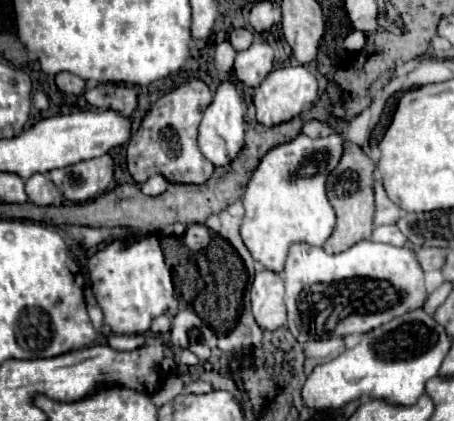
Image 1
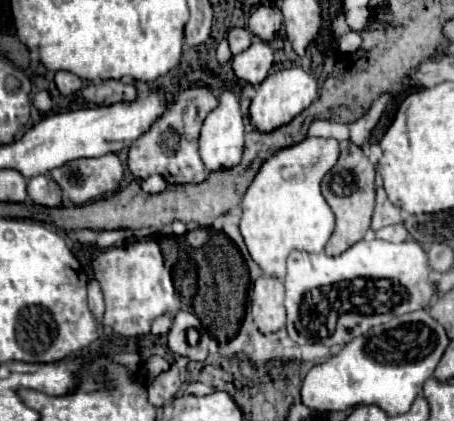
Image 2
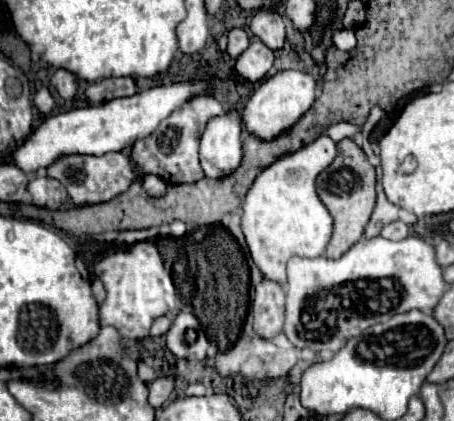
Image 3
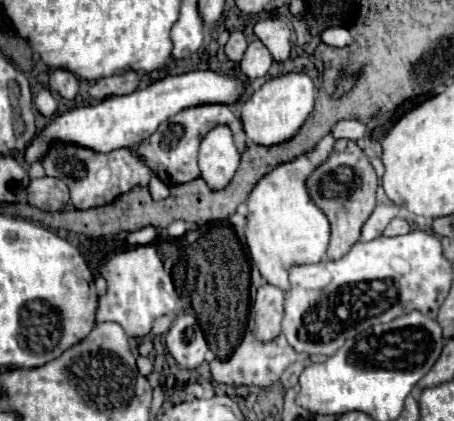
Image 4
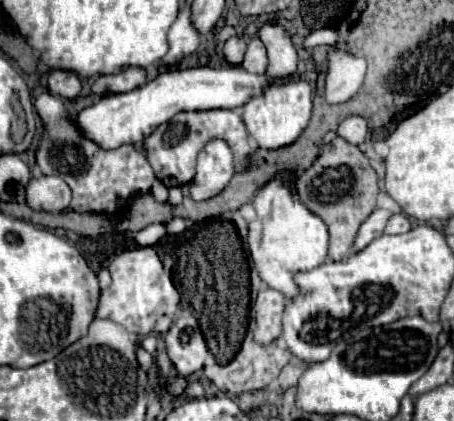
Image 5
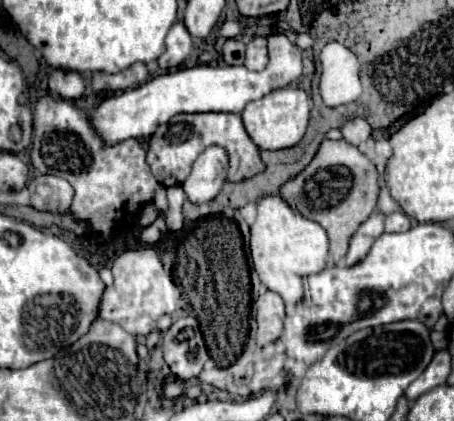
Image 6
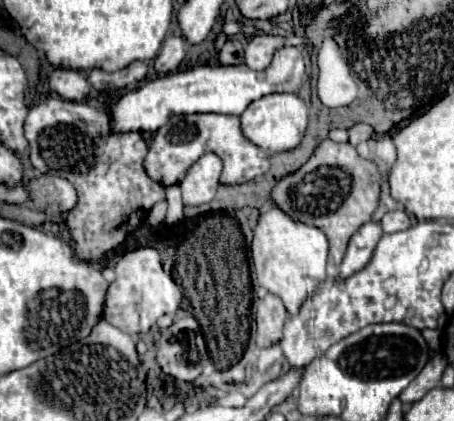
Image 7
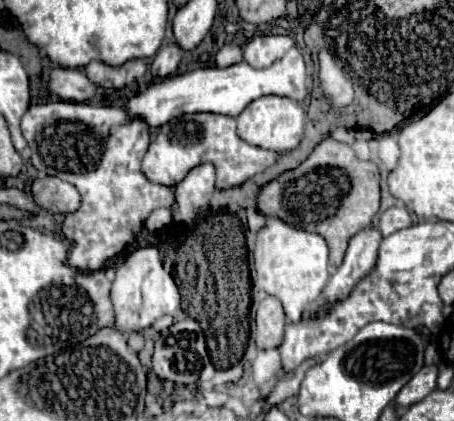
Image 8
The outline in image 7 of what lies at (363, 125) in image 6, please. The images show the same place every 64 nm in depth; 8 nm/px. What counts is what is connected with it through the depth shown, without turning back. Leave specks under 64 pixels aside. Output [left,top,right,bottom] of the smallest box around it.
[348,124,374,146]

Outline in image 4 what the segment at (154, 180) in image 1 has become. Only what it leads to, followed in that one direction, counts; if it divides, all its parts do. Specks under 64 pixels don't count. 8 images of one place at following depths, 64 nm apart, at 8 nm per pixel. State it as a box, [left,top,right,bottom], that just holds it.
[148,176,168,200]

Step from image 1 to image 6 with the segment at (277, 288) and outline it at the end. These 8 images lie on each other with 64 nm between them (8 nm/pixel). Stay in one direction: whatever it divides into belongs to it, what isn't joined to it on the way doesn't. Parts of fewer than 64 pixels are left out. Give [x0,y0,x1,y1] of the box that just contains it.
[256,290,284,346]

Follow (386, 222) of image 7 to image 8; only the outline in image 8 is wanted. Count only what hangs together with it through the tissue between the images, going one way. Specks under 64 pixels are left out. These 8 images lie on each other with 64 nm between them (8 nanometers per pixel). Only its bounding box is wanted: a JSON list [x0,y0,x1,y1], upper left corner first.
[380,206,412,236]

